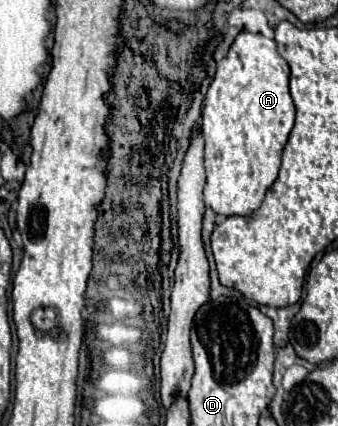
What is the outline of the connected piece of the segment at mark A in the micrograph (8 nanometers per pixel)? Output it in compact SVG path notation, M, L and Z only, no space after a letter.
M240 31L232 41L228 55L218 63L216 75L202 107L202 135L206 141L206 185L204 203L218 215L252 215L264 201L264 193L276 181L280 155L294 125L294 103L288 89L290 67L276 49L276 43L260 33Z

